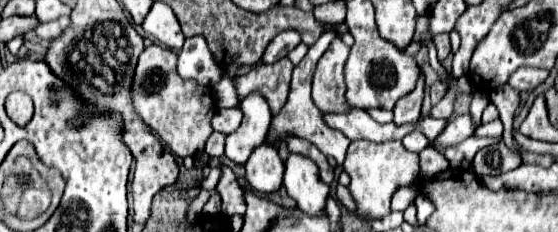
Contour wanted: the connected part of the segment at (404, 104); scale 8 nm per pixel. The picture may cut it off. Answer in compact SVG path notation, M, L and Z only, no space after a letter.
M421 75L421 83L417 83L415 91L405 95L405 99L399 99L397 107L393 109L395 111L395 119L393 123L395 125L405 125L405 123L415 123L421 115L421 101L423 101L423 75Z

